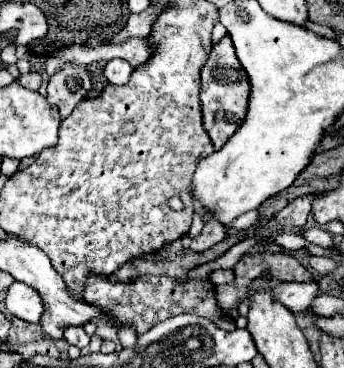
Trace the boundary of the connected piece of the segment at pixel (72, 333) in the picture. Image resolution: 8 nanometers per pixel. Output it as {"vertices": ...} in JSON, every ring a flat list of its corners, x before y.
{"vertices":[[72,326,72,328,66,328,64,332,64,338,68,344,72,346,78,346,78,348,86,348,90,344,90,336,84,332,84,328,80,326]]}

